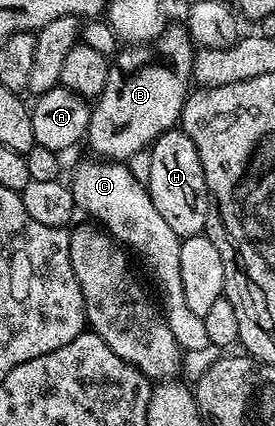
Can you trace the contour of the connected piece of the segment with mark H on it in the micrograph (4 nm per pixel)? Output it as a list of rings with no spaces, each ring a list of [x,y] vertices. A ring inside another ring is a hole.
[[[175,128],[162,133],[151,143],[149,151],[152,163],[146,187],[156,212],[181,239],[203,233],[210,213],[210,197],[195,144],[180,128]]]

